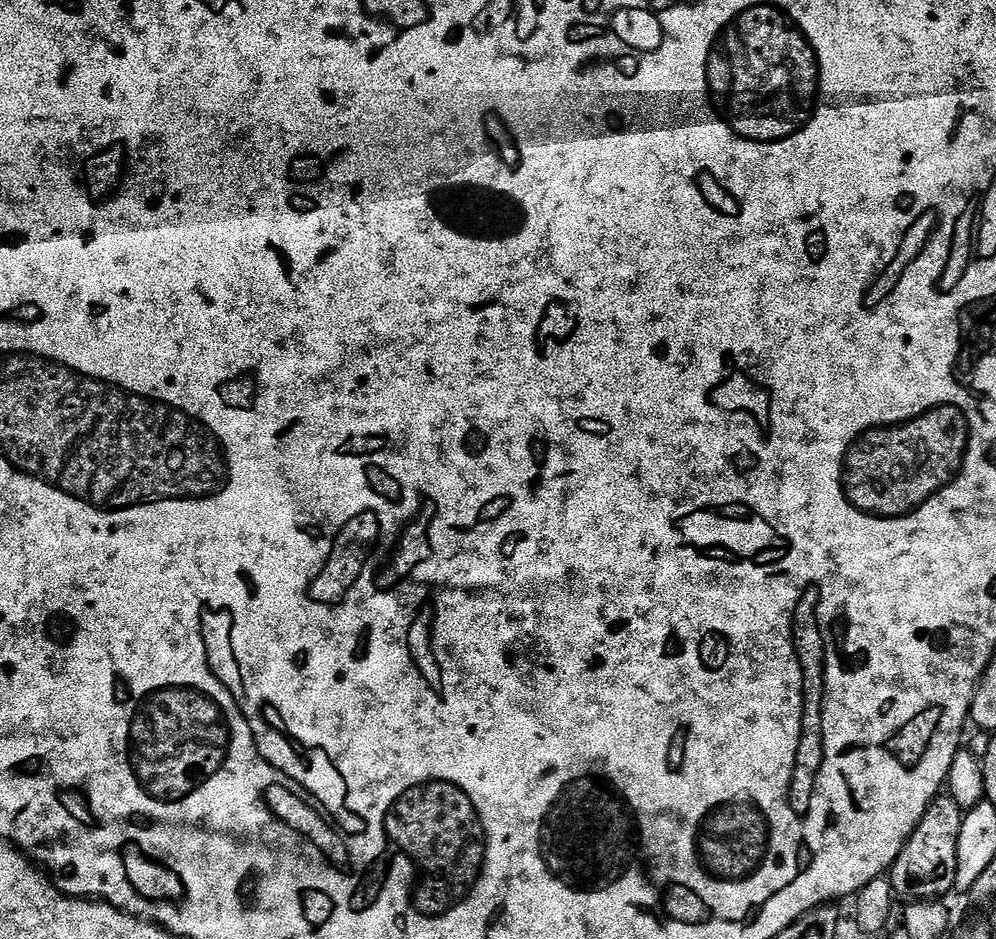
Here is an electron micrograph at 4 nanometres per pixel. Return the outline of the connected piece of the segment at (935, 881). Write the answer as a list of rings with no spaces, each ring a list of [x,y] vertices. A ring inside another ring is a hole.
[[[941,794],[932,801],[932,805],[922,814],[922,822],[910,834],[906,846],[898,854],[898,858],[892,863],[890,879],[892,890],[901,901],[911,902],[914,900],[938,900],[947,897],[948,891],[956,888],[956,866],[958,862],[958,834],[962,830],[964,812],[953,802],[952,797]]]

